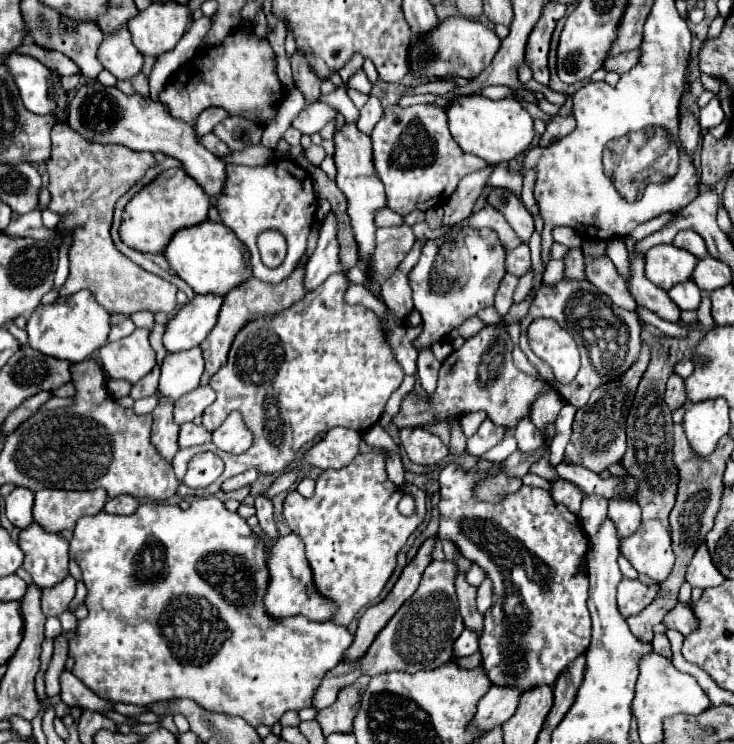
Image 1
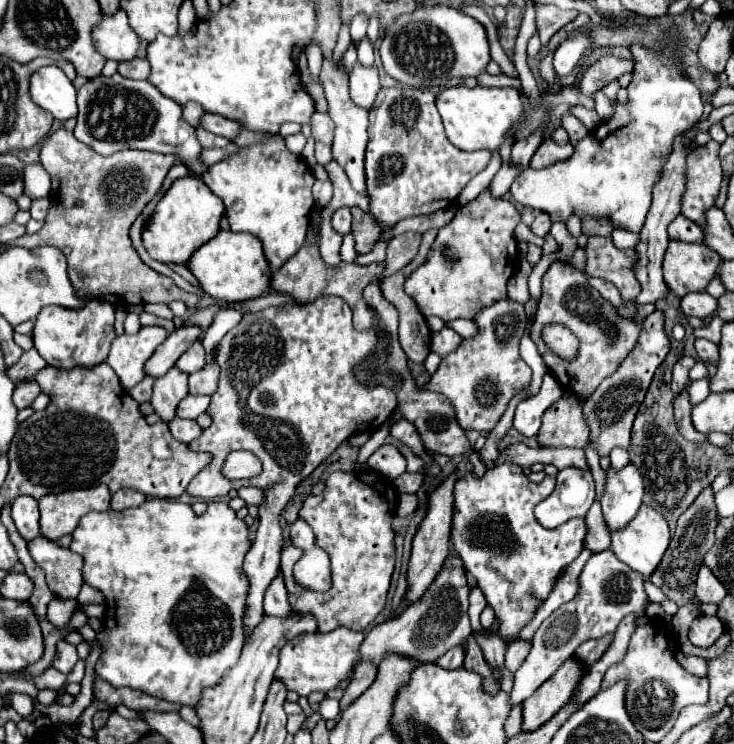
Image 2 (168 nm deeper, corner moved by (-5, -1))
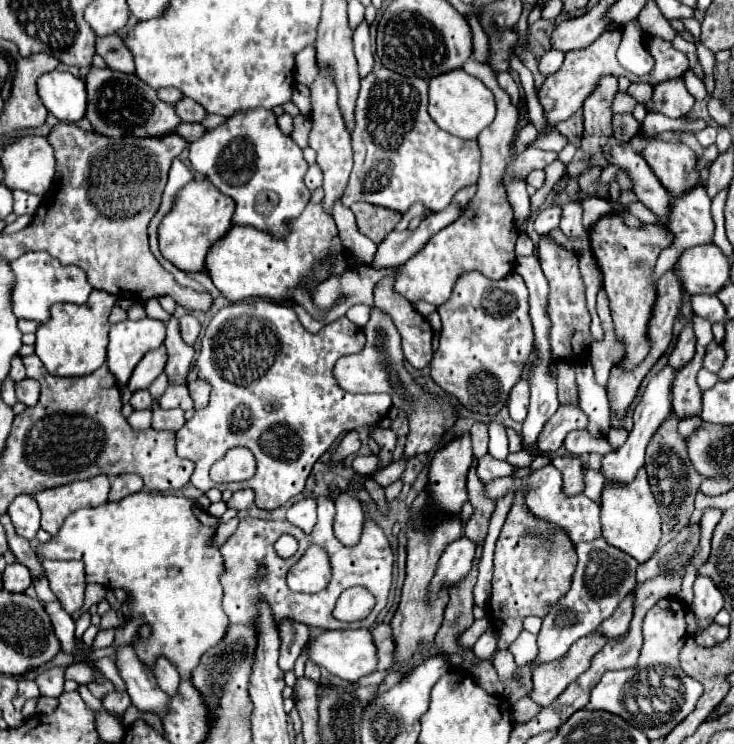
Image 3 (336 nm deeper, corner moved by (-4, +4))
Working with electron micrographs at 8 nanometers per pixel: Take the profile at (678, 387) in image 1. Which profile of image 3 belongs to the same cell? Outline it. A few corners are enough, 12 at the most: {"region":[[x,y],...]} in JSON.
{"region":[[693,324],[681,330],[669,356],[673,368],[683,368],[695,354]]}

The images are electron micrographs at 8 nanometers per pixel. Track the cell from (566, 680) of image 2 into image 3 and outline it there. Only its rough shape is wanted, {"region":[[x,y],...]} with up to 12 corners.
{"region":[[579,638],[559,662],[533,670],[533,698],[551,704],[589,668],[607,638]]}

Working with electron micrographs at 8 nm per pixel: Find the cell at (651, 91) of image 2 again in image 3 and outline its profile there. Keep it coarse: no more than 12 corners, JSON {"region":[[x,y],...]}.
{"region":[[683,78],[655,86],[649,112],[685,116],[695,104]]}

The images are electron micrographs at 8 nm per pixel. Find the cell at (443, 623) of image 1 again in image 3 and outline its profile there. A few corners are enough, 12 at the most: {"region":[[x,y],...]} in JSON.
{"region":[[451,542],[439,558],[431,590],[451,586],[471,570],[475,542]]}

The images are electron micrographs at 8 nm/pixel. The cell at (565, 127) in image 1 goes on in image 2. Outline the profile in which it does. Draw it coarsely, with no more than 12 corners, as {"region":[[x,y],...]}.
{"region":[[546,137],[534,153],[532,167],[548,167],[568,159],[574,151],[570,139],[558,145]]}

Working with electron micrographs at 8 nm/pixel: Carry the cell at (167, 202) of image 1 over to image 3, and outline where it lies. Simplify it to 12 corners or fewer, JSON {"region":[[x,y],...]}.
{"region":[[189,182],[159,226],[161,254],[181,272],[233,226],[235,202]]}

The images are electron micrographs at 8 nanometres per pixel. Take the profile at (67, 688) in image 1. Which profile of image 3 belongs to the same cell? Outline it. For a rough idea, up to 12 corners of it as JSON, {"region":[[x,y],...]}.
{"region":[[59,600],[45,604],[63,652],[73,650],[75,622]]}

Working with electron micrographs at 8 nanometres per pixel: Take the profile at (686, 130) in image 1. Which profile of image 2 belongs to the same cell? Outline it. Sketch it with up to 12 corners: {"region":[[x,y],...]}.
{"region":[[674,139],[664,175],[654,187],[634,275],[638,303],[666,299],[662,257],[666,229],[680,215],[688,151]]}

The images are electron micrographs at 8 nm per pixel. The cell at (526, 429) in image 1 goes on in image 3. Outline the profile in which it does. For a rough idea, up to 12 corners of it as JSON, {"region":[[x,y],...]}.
{"region":[[519,380],[509,394],[509,416],[523,422],[527,416],[529,384]]}

